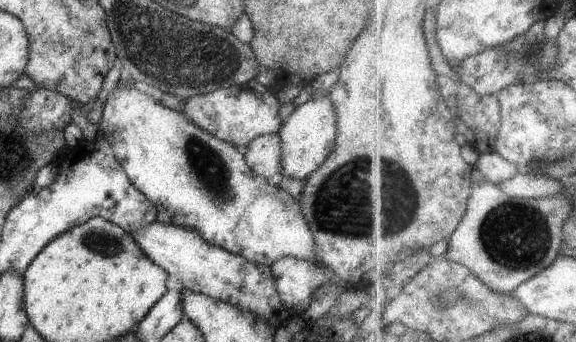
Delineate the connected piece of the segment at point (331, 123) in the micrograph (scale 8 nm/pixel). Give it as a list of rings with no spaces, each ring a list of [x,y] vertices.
[[[323,91],[323,93],[325,94],[323,97],[311,98],[305,104],[294,109],[287,117],[287,121],[283,122],[278,129],[281,138],[282,175],[304,181],[333,151],[337,139],[337,114],[328,91]]]

